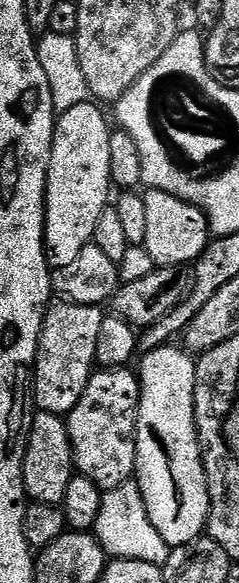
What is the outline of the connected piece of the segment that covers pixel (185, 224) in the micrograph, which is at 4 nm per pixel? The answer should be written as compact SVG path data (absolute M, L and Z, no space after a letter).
M146 189L143 194L146 214L146 238L144 248L151 256L154 267L157 268L181 268L184 262L196 263L204 254L206 246L211 241L209 219L206 218L204 210L185 202L182 198L175 197L162 190Z

